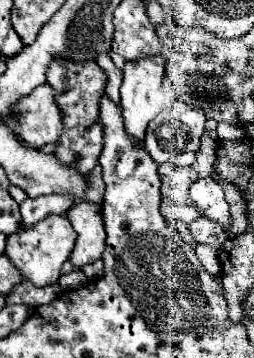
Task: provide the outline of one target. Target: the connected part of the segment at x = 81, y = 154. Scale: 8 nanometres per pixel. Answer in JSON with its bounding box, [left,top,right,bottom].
[45,60,107,174]

